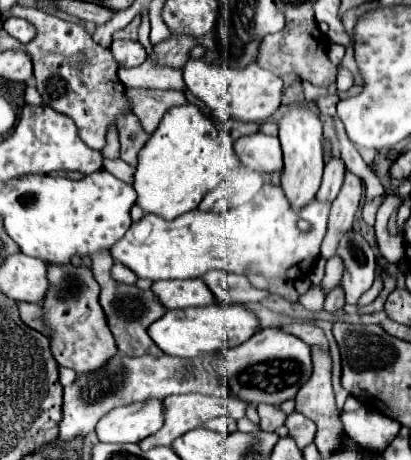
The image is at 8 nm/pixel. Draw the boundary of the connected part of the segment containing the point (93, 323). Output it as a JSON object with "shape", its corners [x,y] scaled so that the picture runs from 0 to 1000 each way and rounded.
{"shape":[[[114,574],[114,587],[119,635],[105,652],[105,674],[109,700],[129,717],[124,765],[134,783],[144,787],[144,796],[173,800],[187,813],[231,809],[236,800],[251,800],[260,783],[270,783],[290,765],[290,757],[241,661],[241,617],[226,604],[226,591],[202,578],[182,583],[178,574]]]}

